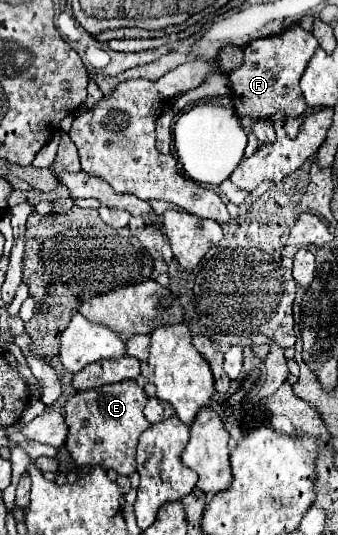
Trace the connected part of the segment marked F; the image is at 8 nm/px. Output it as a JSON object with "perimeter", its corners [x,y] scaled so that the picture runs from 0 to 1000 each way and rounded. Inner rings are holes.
{"perimeter":[[[861,47],[825,65],[754,73],[725,84],[719,121],[672,140],[683,151],[683,189],[695,211],[737,222],[808,222],[820,211],[837,211],[837,222],[896,215],[908,196],[885,166],[885,148],[932,92],[938,73],[891,47]]]}

